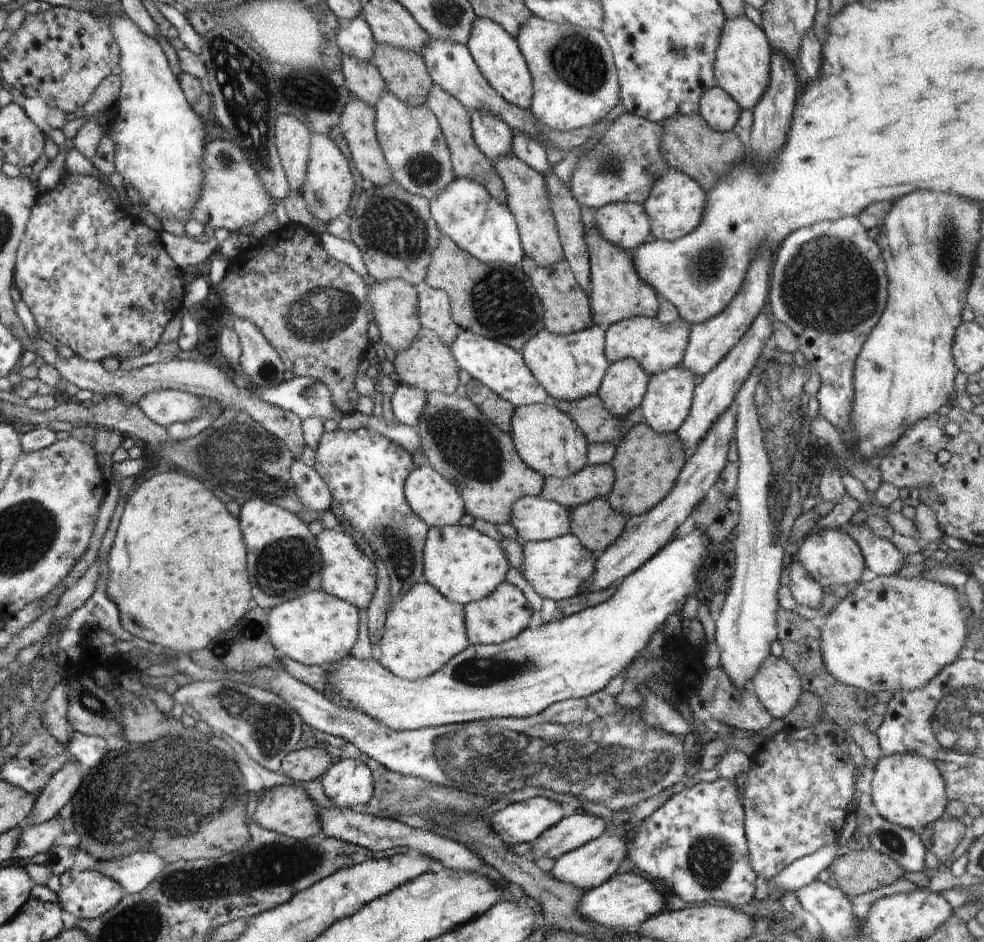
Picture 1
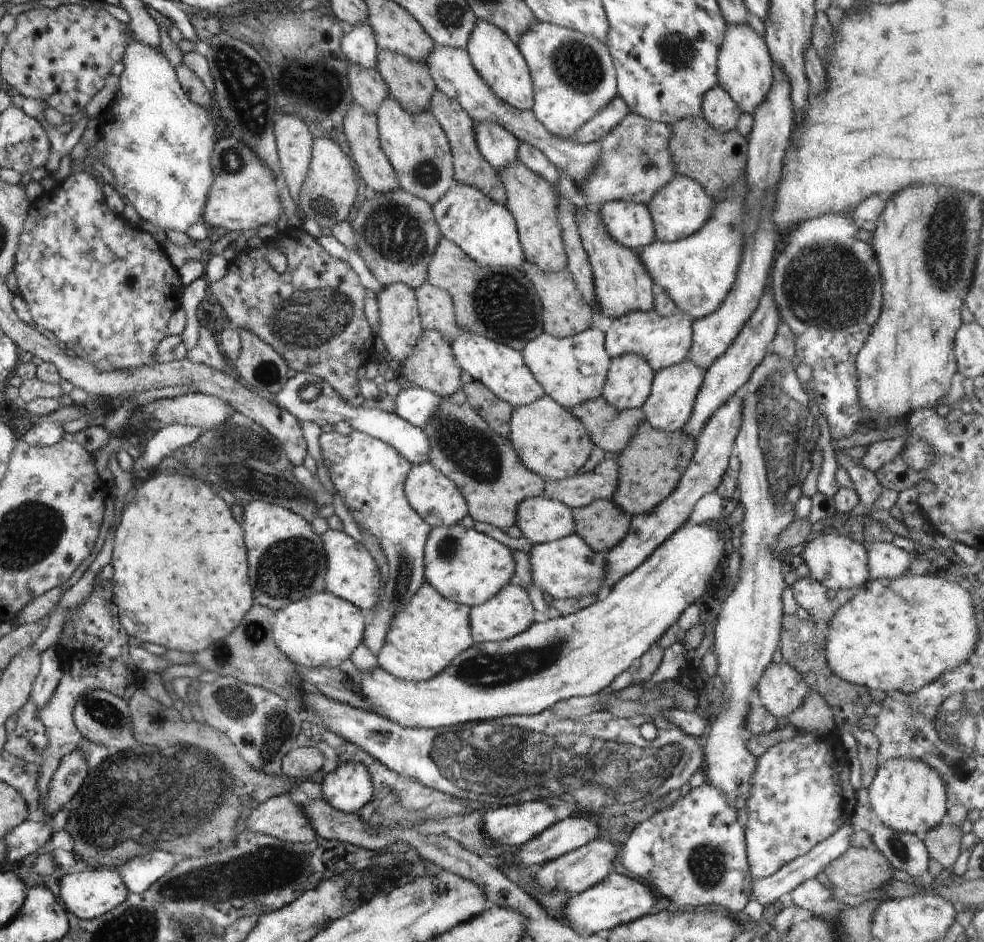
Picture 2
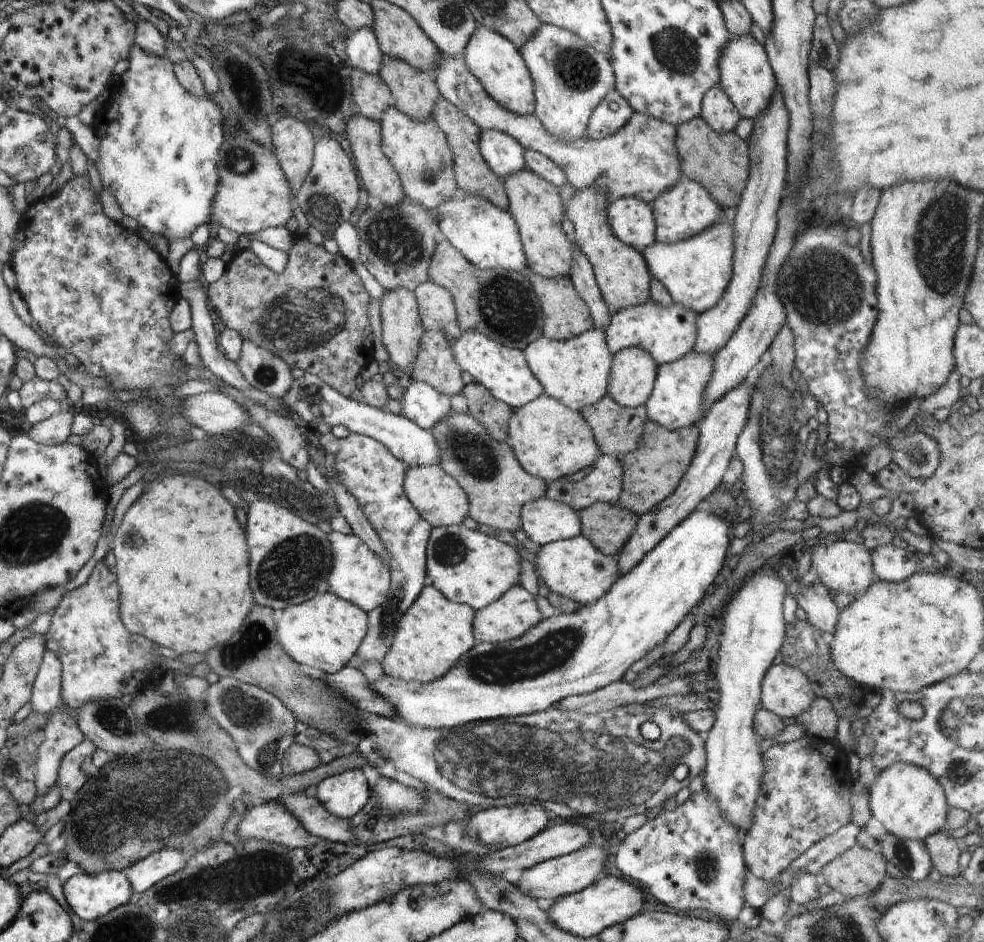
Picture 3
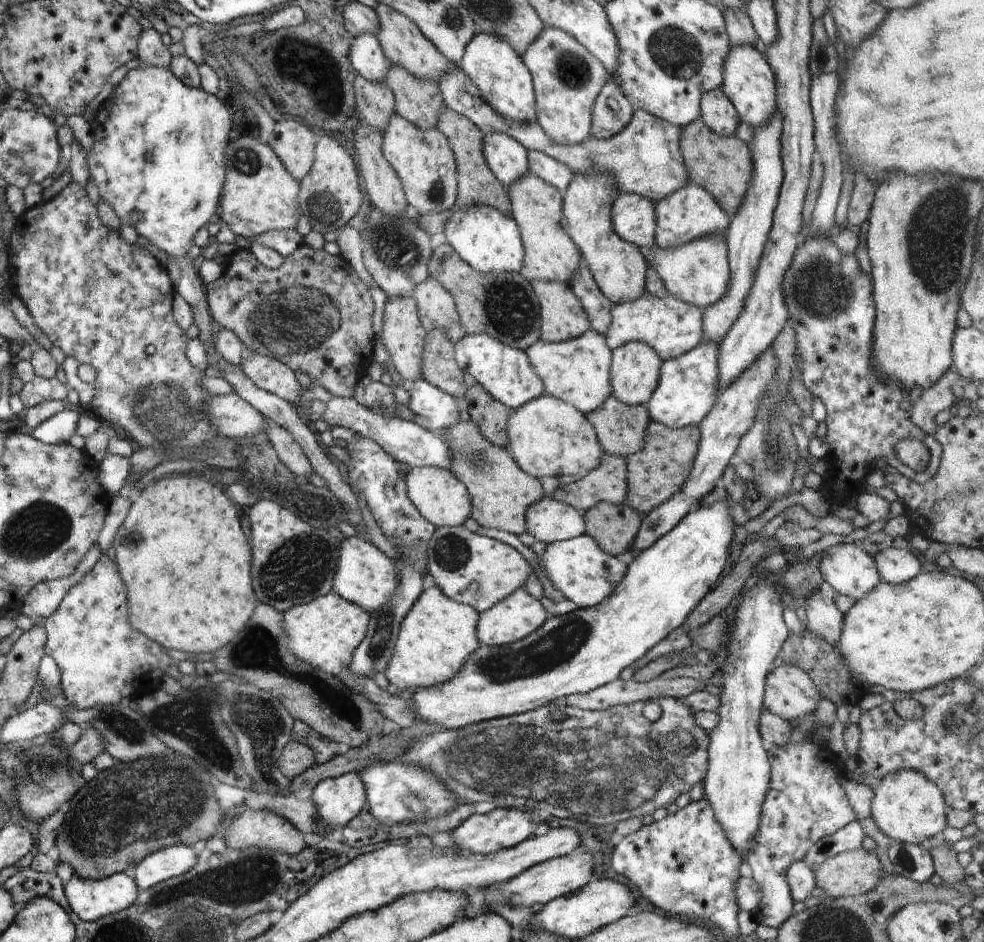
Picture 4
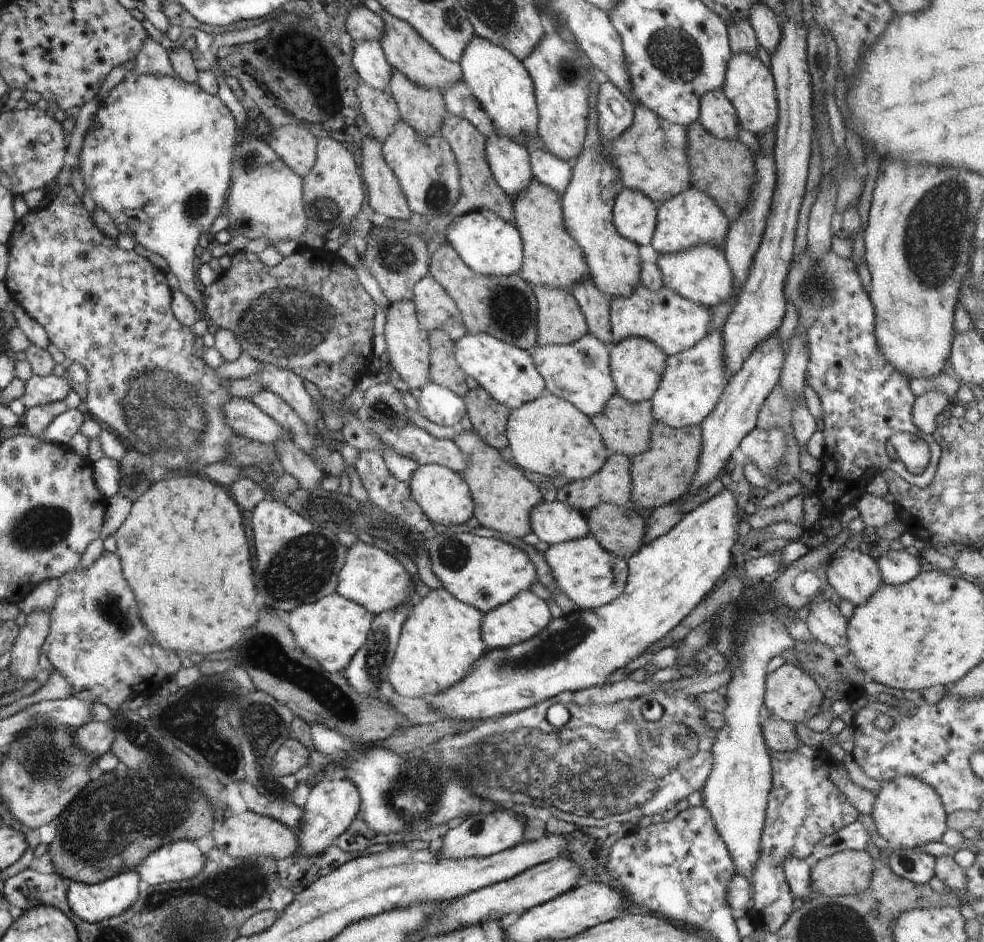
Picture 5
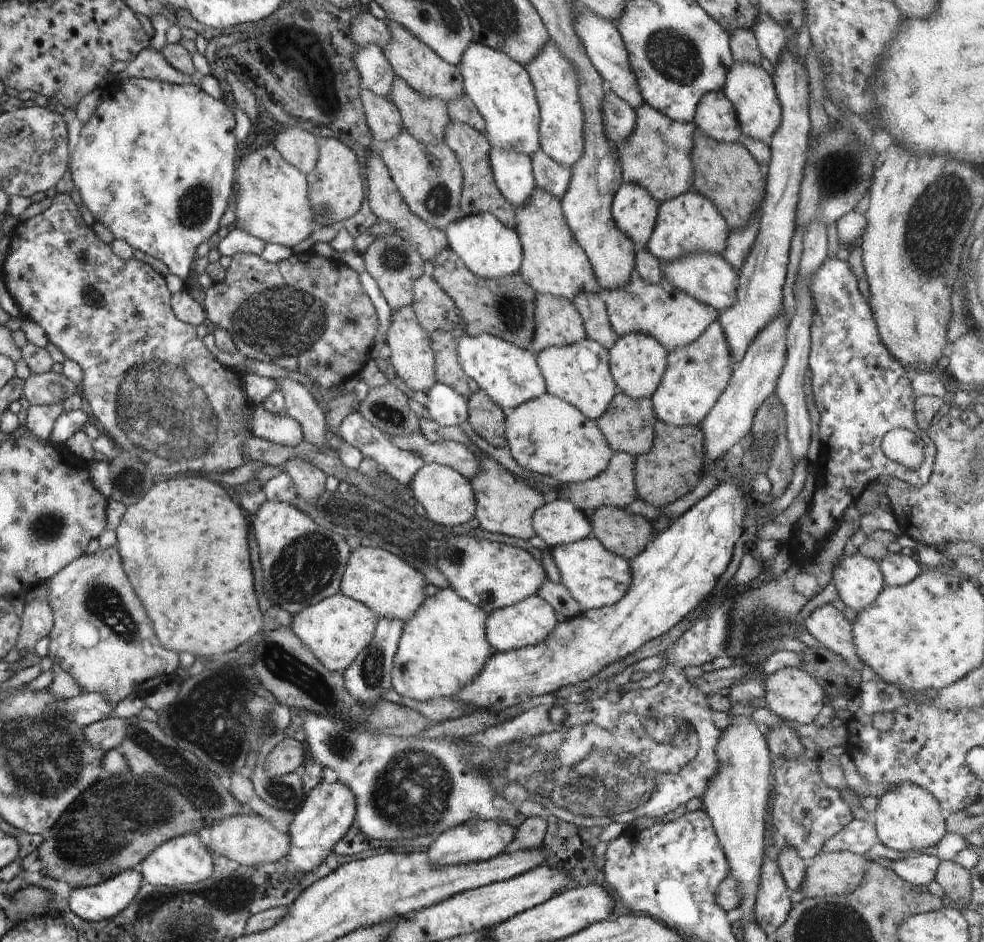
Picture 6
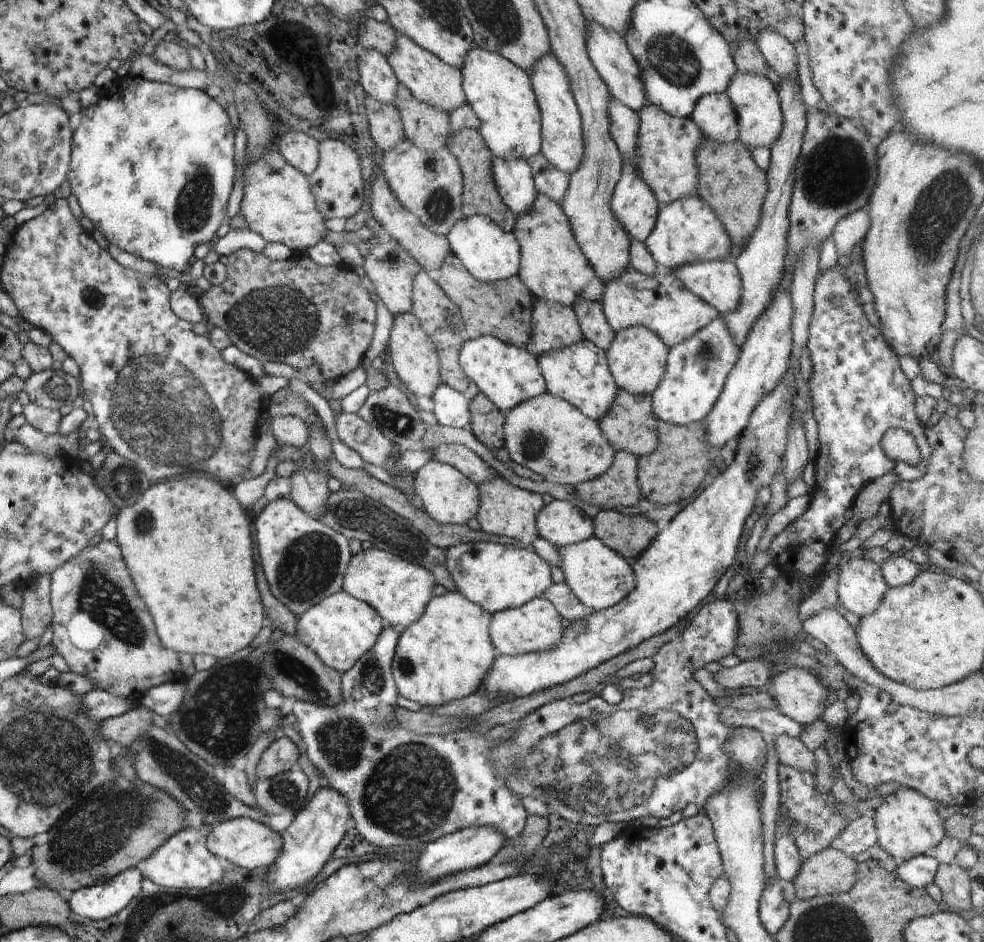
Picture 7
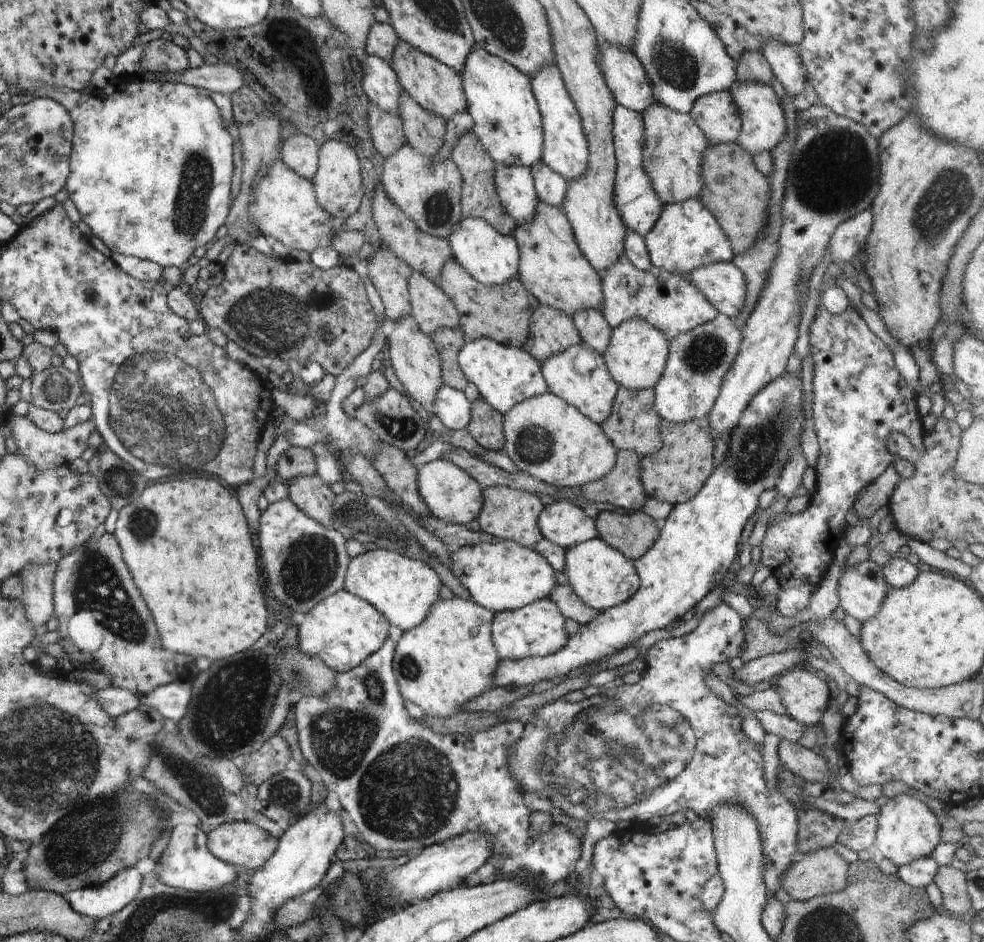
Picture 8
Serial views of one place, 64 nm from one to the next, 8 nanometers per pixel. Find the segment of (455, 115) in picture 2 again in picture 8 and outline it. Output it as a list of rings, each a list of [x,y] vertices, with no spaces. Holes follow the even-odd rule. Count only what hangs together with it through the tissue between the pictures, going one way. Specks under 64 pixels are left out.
[[[472,130],[462,134],[460,140],[451,148],[451,160],[456,164],[462,178],[463,187],[461,192],[461,212],[462,219],[466,218],[480,218],[496,232],[504,235],[512,235],[516,226],[516,222],[512,216],[506,212],[506,208],[502,206],[502,202],[497,193],[495,185],[494,170],[496,170],[496,163],[490,158],[490,154],[484,150],[484,146],[480,144],[480,140],[476,138],[476,134]]]

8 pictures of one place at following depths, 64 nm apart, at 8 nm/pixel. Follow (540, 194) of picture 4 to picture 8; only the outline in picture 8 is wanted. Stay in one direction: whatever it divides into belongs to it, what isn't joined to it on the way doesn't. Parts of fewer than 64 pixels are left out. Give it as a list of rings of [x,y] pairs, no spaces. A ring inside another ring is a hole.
[[[538,202],[535,218],[516,224],[512,236],[520,249],[519,271],[516,276],[524,288],[539,300],[568,316],[586,308],[602,309],[604,302],[601,275],[580,252],[568,218],[561,207]]]

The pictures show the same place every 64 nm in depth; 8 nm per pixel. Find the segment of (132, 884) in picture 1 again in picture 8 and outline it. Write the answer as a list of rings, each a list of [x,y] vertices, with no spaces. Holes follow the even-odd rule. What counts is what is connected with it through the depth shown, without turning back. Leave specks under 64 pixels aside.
[[[185,823],[175,826],[160,860],[156,862],[154,872],[158,876],[158,880],[168,886],[176,886],[176,888],[184,888],[184,890],[188,890],[188,886],[190,886],[192,892],[210,892],[210,890],[218,890],[218,888],[234,884],[236,882],[235,866],[216,858],[207,849],[206,840],[207,830],[201,826],[195,827]]]

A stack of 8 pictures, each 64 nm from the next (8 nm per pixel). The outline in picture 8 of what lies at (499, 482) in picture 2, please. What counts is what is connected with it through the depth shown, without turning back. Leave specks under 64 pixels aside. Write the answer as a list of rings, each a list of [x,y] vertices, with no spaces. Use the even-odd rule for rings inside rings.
[[[492,486],[482,490],[482,510],[477,517],[482,531],[495,538],[510,539],[526,548],[534,548],[536,543],[543,538],[538,528],[538,516],[542,512],[543,505],[540,497],[530,492],[514,490],[508,486]]]

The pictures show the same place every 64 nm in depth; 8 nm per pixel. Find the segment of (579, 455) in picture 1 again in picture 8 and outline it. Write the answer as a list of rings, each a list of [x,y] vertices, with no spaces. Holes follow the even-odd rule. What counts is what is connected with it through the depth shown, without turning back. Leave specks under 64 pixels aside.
[[[544,393],[515,404],[503,414],[503,453],[522,472],[555,487],[581,488],[606,476],[617,458],[617,448],[599,424],[559,396]]]

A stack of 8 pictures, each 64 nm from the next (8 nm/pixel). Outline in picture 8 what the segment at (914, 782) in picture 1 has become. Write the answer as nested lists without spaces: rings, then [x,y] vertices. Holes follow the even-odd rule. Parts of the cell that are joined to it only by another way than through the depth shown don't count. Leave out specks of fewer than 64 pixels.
[[[904,793],[888,799],[880,808],[876,818],[878,828],[875,850],[881,858],[890,860],[898,868],[918,858],[931,856],[936,846],[941,843],[939,818],[916,796]]]

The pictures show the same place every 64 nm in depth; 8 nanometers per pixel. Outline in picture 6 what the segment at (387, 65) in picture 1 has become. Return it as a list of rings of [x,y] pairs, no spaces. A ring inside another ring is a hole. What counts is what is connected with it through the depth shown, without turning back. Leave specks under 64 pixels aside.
[[[402,78],[394,80],[390,98],[400,111],[403,128],[418,142],[434,144],[445,140],[446,126],[451,118],[447,113],[447,105],[440,98],[422,96]]]

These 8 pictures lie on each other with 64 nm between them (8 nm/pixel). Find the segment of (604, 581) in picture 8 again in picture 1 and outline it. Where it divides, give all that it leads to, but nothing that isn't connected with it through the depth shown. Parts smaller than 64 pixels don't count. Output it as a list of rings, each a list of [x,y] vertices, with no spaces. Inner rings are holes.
[[[571,532],[546,541],[530,541],[522,547],[522,576],[541,598],[559,601],[586,593],[586,584],[594,576],[596,555],[582,548]]]

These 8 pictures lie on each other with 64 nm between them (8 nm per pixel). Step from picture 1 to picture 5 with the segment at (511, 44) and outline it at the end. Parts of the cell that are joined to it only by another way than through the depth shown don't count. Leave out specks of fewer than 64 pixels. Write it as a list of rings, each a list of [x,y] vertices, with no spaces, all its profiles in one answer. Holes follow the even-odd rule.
[[[475,36],[466,45],[459,62],[464,84],[480,108],[486,112],[494,124],[495,135],[512,138],[514,142],[525,145],[528,150],[530,138],[537,132],[538,109],[530,73],[510,50],[488,42],[482,36]]]

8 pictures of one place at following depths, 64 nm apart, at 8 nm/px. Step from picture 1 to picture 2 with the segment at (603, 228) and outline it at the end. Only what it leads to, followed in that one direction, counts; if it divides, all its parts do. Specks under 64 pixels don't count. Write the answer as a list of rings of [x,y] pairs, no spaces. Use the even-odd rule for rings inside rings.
[[[612,201],[599,206],[599,213],[608,234],[637,255],[656,240],[654,222],[645,204]]]

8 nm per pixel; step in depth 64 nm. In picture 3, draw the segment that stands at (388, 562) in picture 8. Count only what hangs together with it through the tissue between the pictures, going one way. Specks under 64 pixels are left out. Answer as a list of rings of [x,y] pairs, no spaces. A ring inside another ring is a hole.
[[[337,531],[328,533],[332,548],[332,570],[328,576],[328,592],[343,598],[369,613],[388,598],[390,569],[388,560],[378,558],[360,538],[353,533],[343,534]]]

